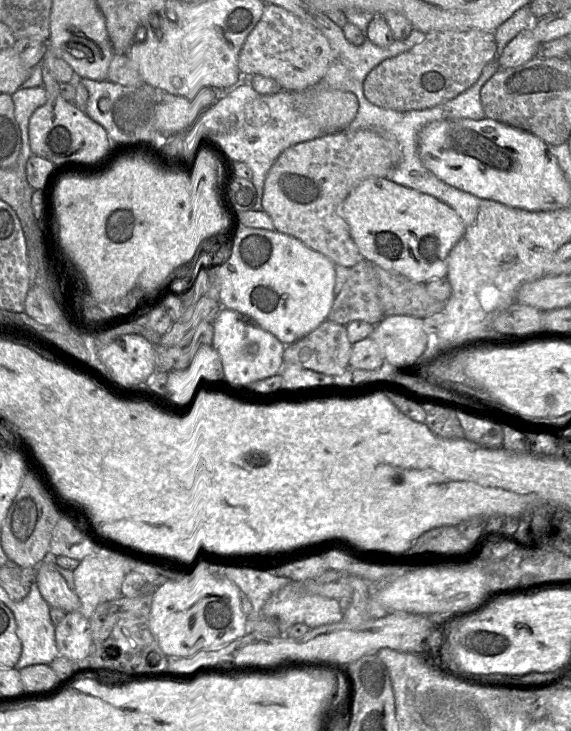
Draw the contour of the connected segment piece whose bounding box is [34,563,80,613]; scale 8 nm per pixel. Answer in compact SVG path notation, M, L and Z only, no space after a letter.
M41 563L35 568L34 582L44 600L50 605L64 610L66 613L78 611L80 599L53 564Z

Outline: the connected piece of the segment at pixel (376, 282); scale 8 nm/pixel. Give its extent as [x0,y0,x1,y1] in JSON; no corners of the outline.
[327,260,443,326]

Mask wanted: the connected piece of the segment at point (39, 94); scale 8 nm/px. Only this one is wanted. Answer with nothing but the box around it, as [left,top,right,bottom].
[11,86,47,141]

